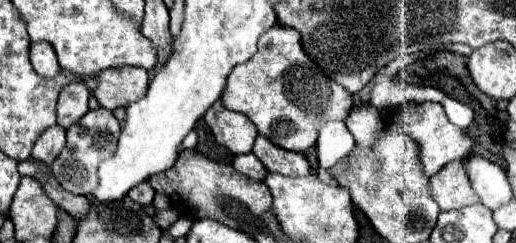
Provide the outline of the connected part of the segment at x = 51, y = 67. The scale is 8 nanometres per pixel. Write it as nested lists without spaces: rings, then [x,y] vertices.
[[[47,42],[31,44],[31,64],[33,64],[33,70],[41,78],[55,78],[61,72],[57,54],[55,54],[53,46],[49,46]]]

